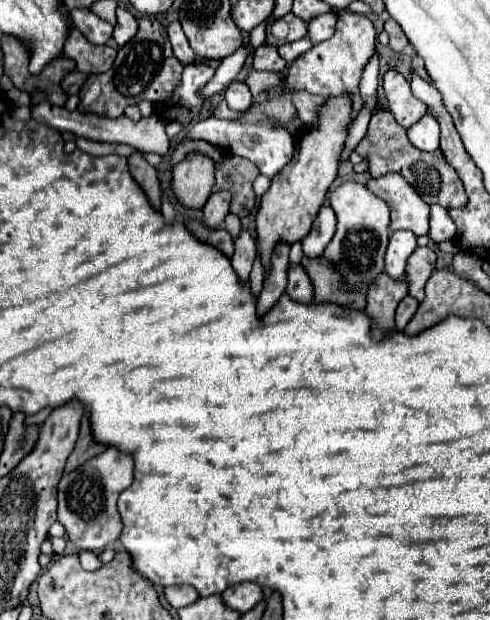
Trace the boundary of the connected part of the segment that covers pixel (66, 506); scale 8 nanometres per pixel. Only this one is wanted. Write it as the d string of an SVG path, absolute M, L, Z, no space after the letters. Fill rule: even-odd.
M105 449L95 459L89 459L79 469L63 475L59 481L59 521L67 537L77 549L99 553L121 533L117 497L133 481L133 459L115 449Z

